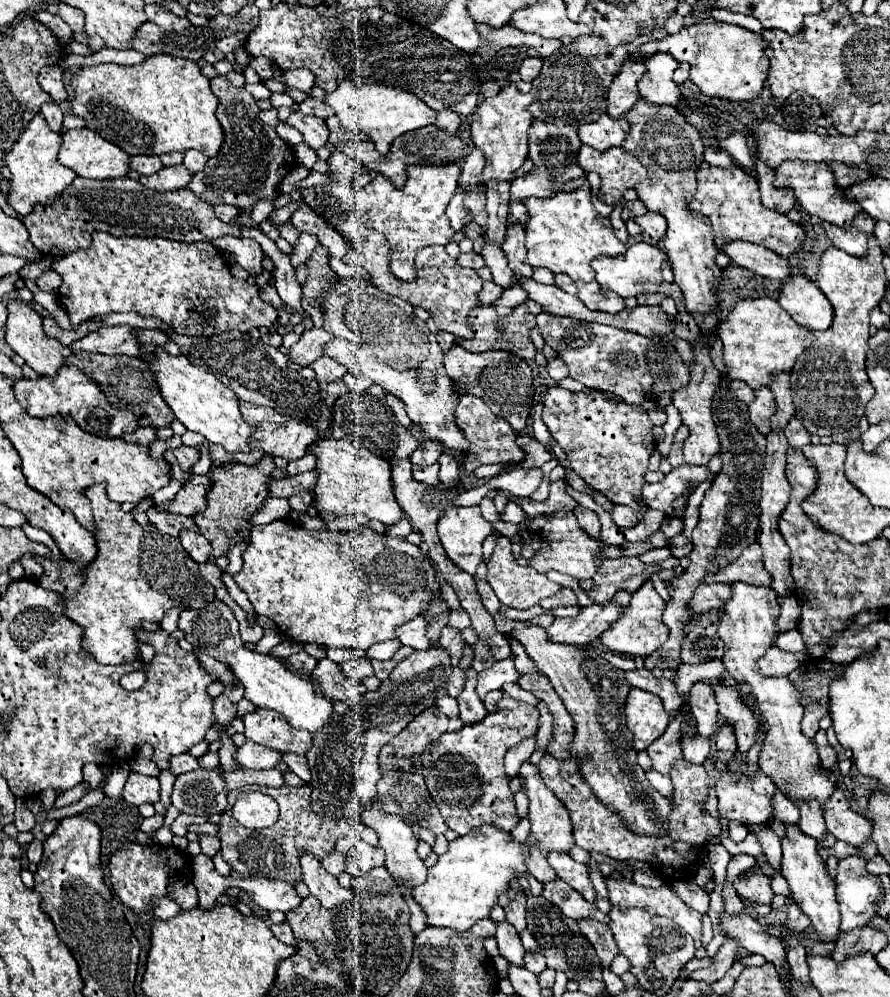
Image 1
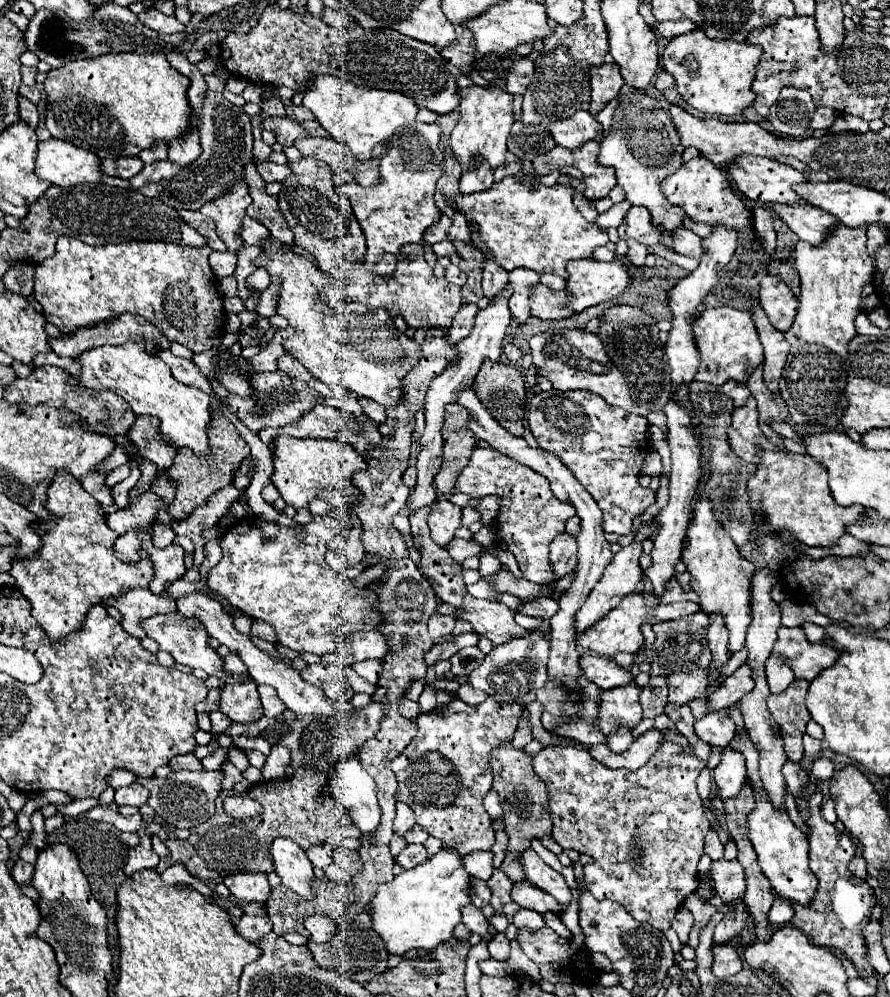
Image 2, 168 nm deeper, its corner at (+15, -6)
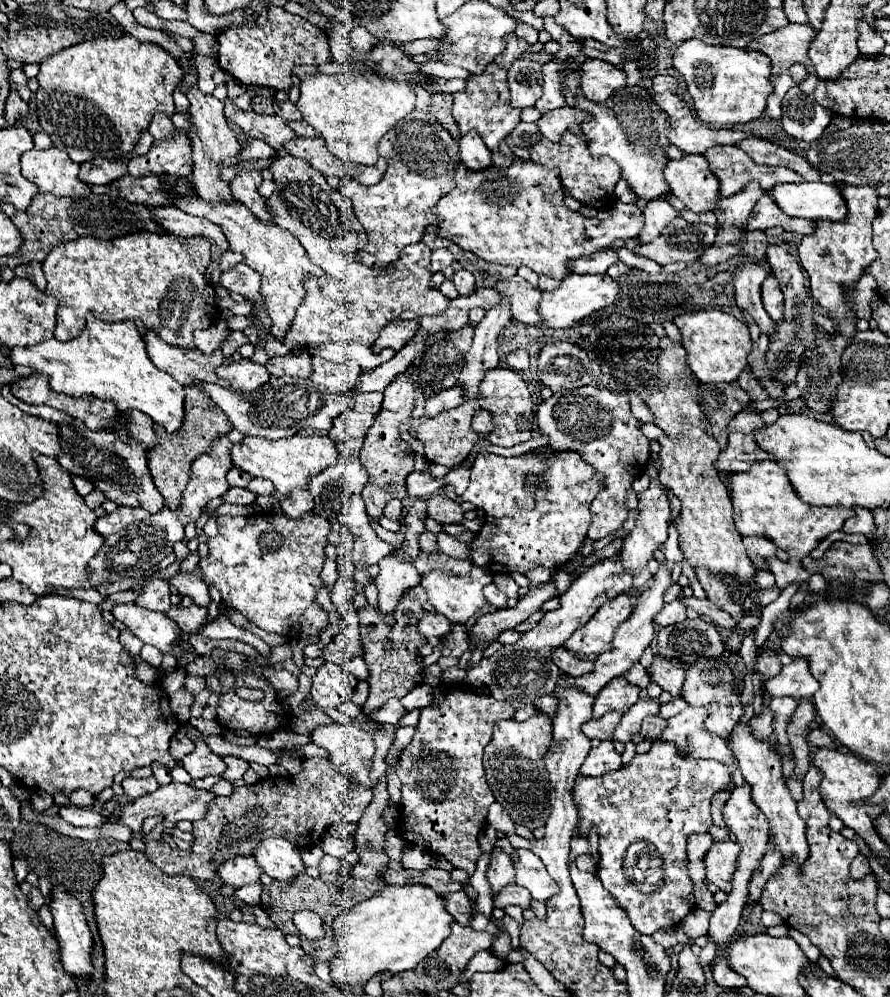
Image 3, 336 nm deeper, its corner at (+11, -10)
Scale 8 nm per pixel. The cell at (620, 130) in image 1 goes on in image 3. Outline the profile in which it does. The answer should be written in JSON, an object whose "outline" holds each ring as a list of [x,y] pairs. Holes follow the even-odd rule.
{"outline":[[[563,106],[557,110],[545,112],[537,120],[537,126],[545,138],[549,138],[551,142],[557,142],[557,138],[561,138],[561,134],[569,128],[569,124],[581,124],[581,122],[585,122],[585,118],[589,118],[589,114],[585,110]]]}

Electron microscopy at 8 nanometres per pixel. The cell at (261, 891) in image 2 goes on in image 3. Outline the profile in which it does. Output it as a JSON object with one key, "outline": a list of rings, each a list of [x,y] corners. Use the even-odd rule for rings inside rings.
{"outline":[[[237,856],[237,858],[233,858],[233,860],[223,862],[223,864],[217,868],[217,874],[221,876],[221,880],[223,880],[225,884],[235,886],[235,888],[241,888],[241,886],[259,882],[261,868],[257,866],[257,862],[255,862],[253,856]]]}

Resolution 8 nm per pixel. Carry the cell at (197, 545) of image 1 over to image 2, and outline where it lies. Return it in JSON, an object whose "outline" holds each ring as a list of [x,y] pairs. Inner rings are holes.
{"outline":[[[169,544],[167,548],[149,550],[155,566],[155,578],[151,580],[151,592],[161,594],[169,580],[179,580],[185,574],[185,548],[179,544]]]}

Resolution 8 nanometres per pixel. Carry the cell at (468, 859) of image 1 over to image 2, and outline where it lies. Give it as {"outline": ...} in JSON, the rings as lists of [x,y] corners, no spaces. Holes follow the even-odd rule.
{"outline":[[[441,848],[419,866],[395,876],[393,882],[381,884],[371,902],[371,916],[373,930],[385,940],[387,952],[405,954],[413,948],[431,950],[449,940],[461,922],[461,908],[471,904],[469,878],[463,856],[455,848]]]}

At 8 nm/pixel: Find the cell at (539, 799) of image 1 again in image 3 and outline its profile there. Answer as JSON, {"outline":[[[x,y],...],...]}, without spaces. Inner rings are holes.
{"outline":[[[535,712],[529,720],[519,722],[499,720],[493,728],[493,738],[485,748],[483,766],[487,772],[487,784],[493,790],[495,800],[511,814],[513,820],[523,822],[531,830],[545,824],[549,818],[549,774],[545,774],[545,752],[551,744],[551,720],[543,712]]]}

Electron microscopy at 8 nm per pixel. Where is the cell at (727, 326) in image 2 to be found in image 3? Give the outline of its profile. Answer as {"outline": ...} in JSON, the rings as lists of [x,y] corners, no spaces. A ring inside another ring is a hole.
{"outline":[[[699,310],[681,314],[673,320],[681,332],[681,344],[687,350],[687,364],[701,382],[733,382],[747,366],[747,352],[751,350],[749,328],[735,316],[719,310]]]}

